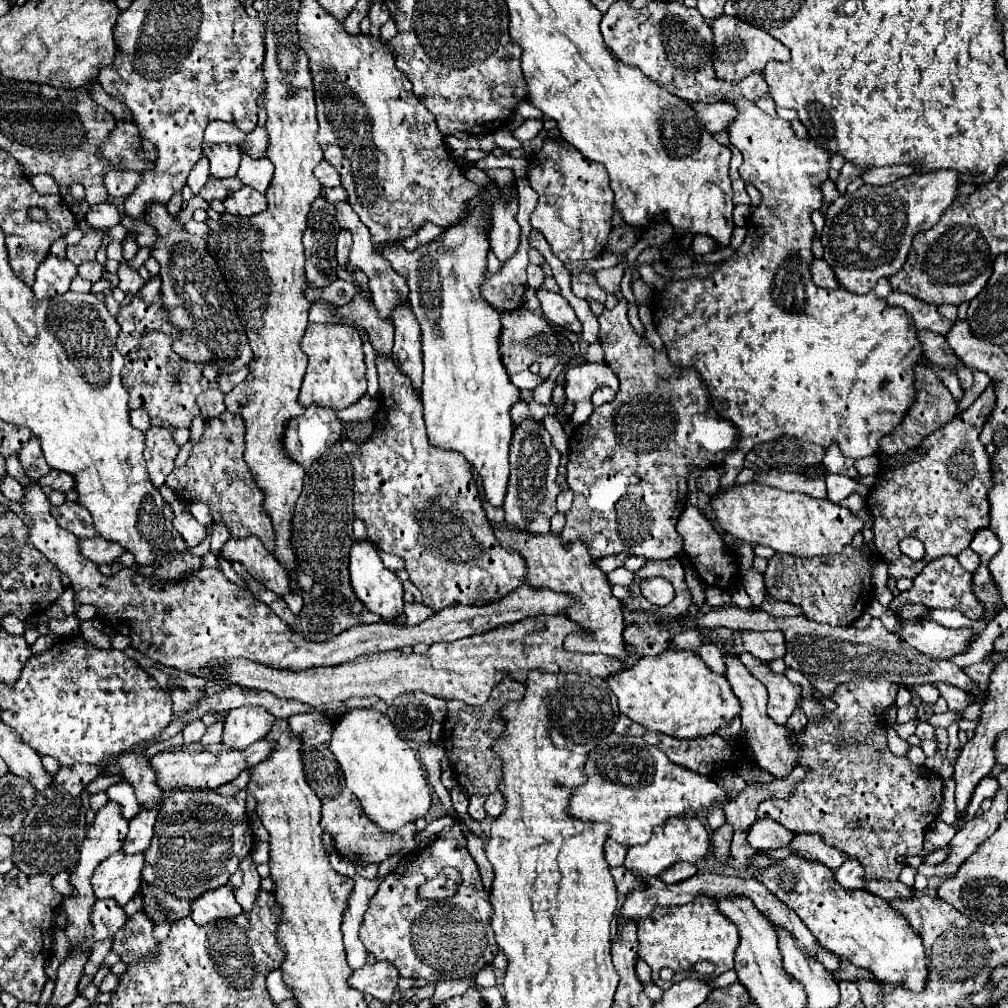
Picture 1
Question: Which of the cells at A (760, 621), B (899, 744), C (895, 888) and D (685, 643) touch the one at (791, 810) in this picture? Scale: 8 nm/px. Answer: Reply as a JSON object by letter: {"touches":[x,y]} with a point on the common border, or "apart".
{"A":{"touches":[864,678]},"B":{"touches":[888,747]},"C":{"touches":[881,878]},"D":"apart"}

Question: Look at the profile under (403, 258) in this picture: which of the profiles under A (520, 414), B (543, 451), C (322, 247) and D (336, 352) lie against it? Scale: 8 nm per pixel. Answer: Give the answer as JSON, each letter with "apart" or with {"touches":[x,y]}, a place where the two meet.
{"A":{"touches":[509,413]},"B":{"touches":[508,473]},"C":"apart","D":"apart"}

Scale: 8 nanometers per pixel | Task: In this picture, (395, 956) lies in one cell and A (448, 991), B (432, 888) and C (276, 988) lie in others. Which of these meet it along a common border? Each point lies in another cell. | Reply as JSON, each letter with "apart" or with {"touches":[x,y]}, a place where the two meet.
{"A":{"touches":[455,979]},"B":{"touches":[435,875]},"C":"apart"}

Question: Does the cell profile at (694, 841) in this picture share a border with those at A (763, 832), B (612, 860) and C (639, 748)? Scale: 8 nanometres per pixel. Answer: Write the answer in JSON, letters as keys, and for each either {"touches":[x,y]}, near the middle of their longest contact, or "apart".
{"A":"apart","B":{"touches":[625,855]},"C":{"touches":[660,825]}}

